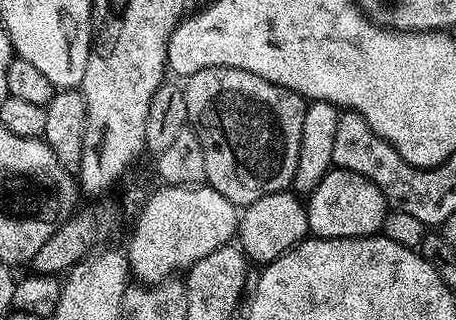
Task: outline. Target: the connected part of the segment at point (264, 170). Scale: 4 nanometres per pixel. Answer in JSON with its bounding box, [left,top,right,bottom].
[182,65,307,207]

